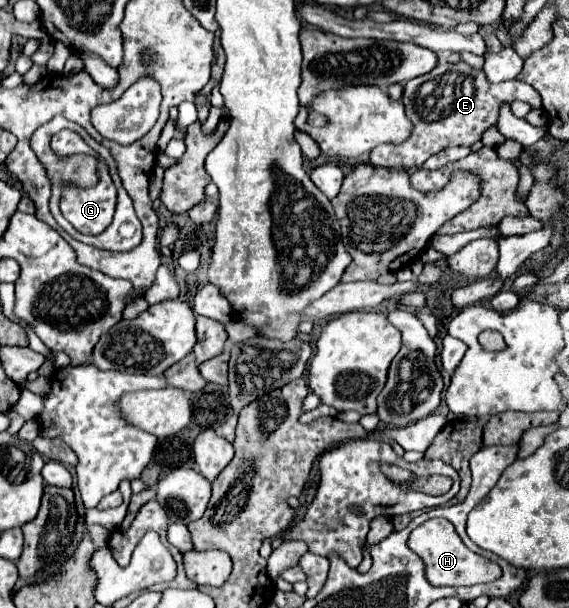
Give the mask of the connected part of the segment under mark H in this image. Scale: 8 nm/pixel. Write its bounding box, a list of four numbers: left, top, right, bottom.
[408,519,502,587]

